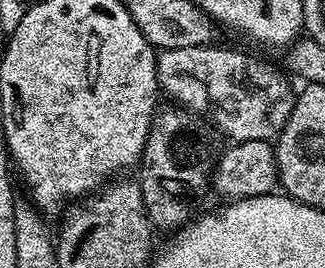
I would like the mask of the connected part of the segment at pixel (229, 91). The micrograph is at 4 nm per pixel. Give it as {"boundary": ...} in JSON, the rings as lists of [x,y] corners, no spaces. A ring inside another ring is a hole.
{"boundary":[[[209,45],[163,49],[156,56],[156,82],[159,90],[163,94],[165,91],[176,102],[173,104],[183,105],[187,110],[201,116],[209,115],[213,119],[211,122],[217,128],[220,126],[232,143],[275,140],[292,112],[294,91],[293,88],[288,88],[287,81],[270,64],[254,59],[244,51],[231,51],[228,47],[216,48],[216,45]]]}

